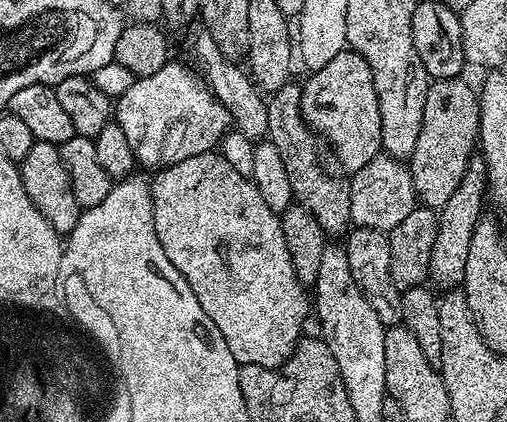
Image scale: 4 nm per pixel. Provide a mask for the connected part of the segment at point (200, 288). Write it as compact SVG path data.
M206 151L197 157L185 157L185 161L171 163L156 175L159 176L155 180L152 178L149 183L153 201L153 225L157 233L157 241L161 241L161 249L165 249L165 257L169 257L169 261L177 265L177 273L181 273L181 277L189 281L189 289L193 289L193 297L201 301L201 309L209 313L209 321L213 321L213 325L221 329L221 337L225 337L225 345L229 345L229 353L233 353L233 357L240 365L248 363L276 369L282 367L284 361L295 352L295 347L304 334L303 322L306 321L307 315L309 319L309 291L293 269L293 257L289 257L289 245L285 241L282 218L276 211L269 209L269 205L265 205L259 187L251 182L248 176L237 173L237 169L233 169L233 165L229 165L229 161L225 161L224 156L215 151Z

